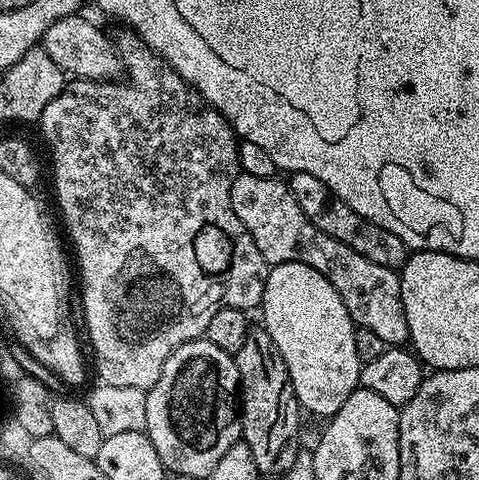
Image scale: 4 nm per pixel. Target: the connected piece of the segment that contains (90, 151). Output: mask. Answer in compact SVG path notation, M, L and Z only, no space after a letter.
M124 31L120 41L118 39L118 52L123 72L126 74L123 79L69 80L64 90L54 99L50 99L50 103L46 103L46 111L42 111L38 128L44 132L44 141L52 152L52 177L56 180L56 201L60 204L60 213L64 216L68 237L76 248L75 264L80 264L80 297L84 300L84 325L88 328L88 341L92 344L93 355L96 356L96 373L100 376L97 378L110 387L138 387L147 391L154 387L154 383L158 383L158 375L162 375L162 367L175 349L182 347L182 343L187 341L201 340L207 334L208 314L224 307L252 311L255 305L257 308L263 302L270 266L262 259L262 251L254 247L250 231L242 227L242 219L234 215L234 207L230 207L230 187L237 173L241 172L238 138L232 130L231 123L216 109L211 107L199 109L192 102L193 94L186 82L164 62L163 57L159 57L135 33Z

